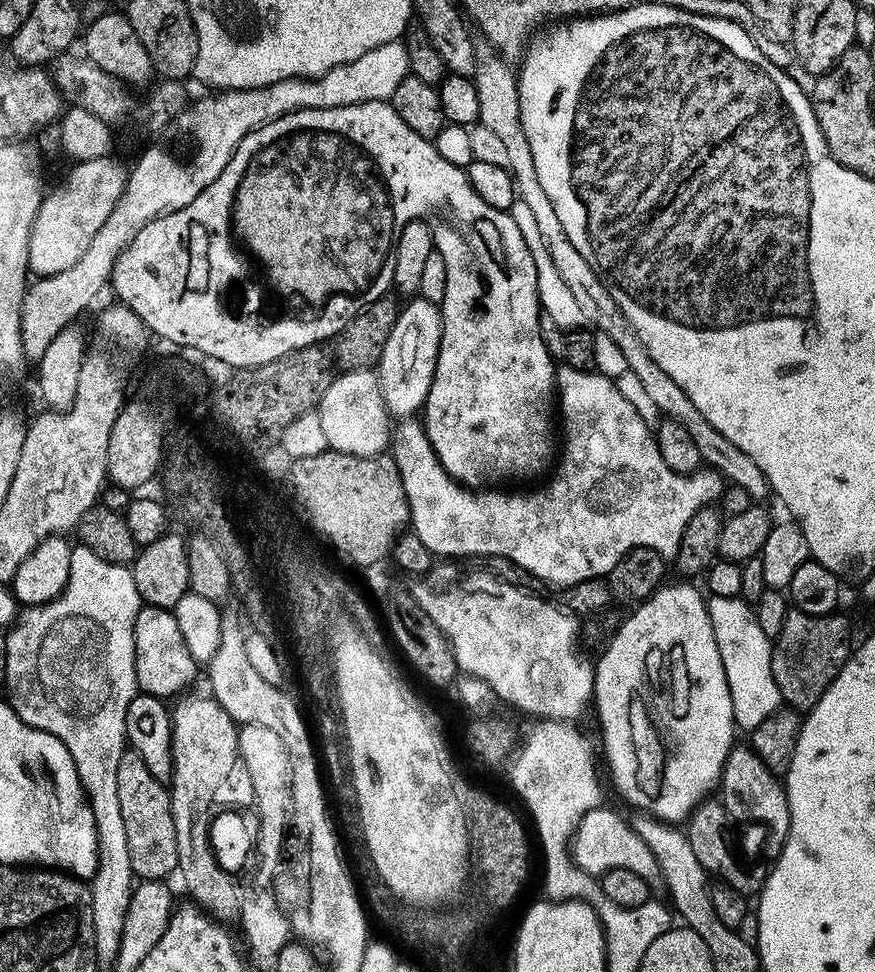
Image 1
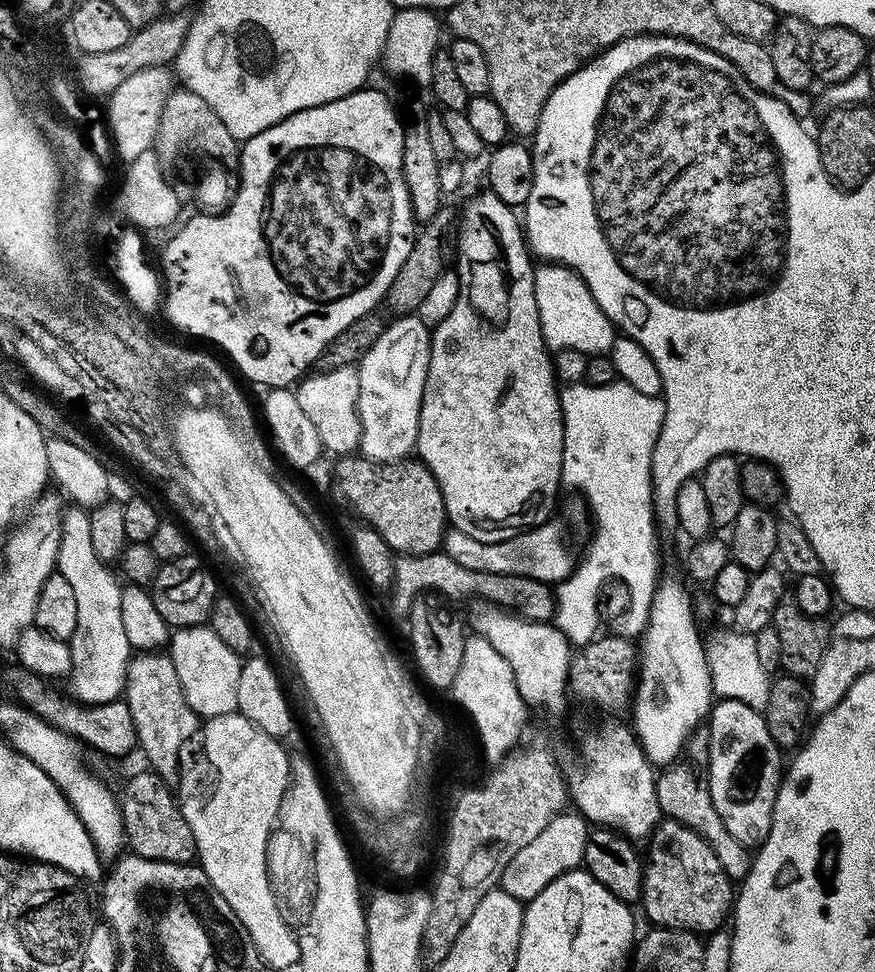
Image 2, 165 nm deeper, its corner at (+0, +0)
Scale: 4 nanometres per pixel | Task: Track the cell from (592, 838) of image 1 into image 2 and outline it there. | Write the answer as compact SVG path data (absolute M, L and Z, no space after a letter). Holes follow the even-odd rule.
M561 814L555 816L534 838L534 842L522 846L514 858L506 866L498 885L499 891L510 894L515 900L527 902L536 897L554 878L558 878L563 872L570 872L579 869L584 863L584 851L588 845L588 833L590 831L589 821L579 814Z

